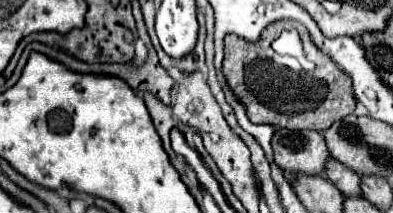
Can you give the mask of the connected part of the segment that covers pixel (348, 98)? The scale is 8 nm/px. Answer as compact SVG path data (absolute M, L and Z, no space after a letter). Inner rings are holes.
M277 21L269 25L261 39L257 43L247 43L239 39L237 35L225 37L225 59L223 59L223 75L233 89L235 97L247 107L247 115L253 123L259 121L271 121L269 125L285 127L291 131L301 129L313 129L313 131L325 131L335 121L347 117L355 111L357 99L351 91L351 77L345 71L339 71L335 67L333 59L325 53L321 53L315 43L311 43L311 37L307 29L297 21ZM295 27L305 41L305 51L309 59L317 65L311 73L305 73L297 59L293 57L281 57L273 51L271 43L273 39L285 29ZM307 77L311 81L307 83ZM307 83L307 85L303 85Z

